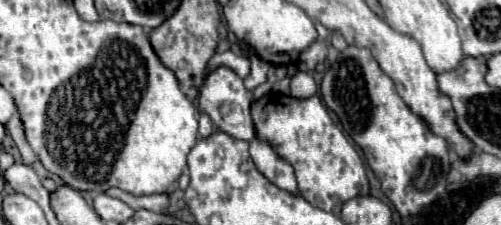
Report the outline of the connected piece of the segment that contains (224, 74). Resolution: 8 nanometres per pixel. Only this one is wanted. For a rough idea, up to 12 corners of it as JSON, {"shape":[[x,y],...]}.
{"shape":[[271,65],[267,81],[246,90],[220,66],[200,86],[198,112],[232,138],[256,138],[250,104],[287,75]]}

